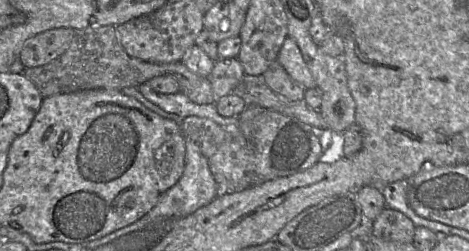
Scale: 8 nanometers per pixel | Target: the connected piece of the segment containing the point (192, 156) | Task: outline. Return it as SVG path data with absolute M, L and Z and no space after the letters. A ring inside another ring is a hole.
M185 137L185 145L186 158L182 176L173 187L160 197L157 204L148 213L132 224L126 226L129 228L129 232L143 229L152 224L159 224L165 220L184 218L208 205L218 197L219 186L210 170L208 159L189 138Z

